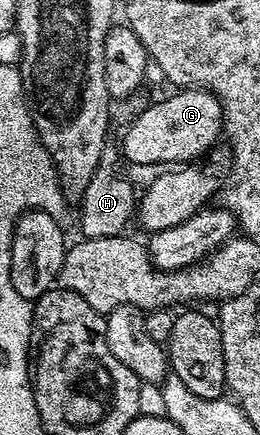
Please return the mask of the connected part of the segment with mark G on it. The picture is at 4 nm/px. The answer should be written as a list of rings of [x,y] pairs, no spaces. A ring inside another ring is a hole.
[[[178,89],[167,99],[159,103],[151,102],[146,110],[129,120],[126,136],[120,142],[120,155],[127,164],[139,163],[142,167],[150,167],[153,163],[162,165],[186,165],[191,161],[198,161],[202,154],[217,141],[218,135],[223,134],[222,106],[212,91],[205,89]]]

